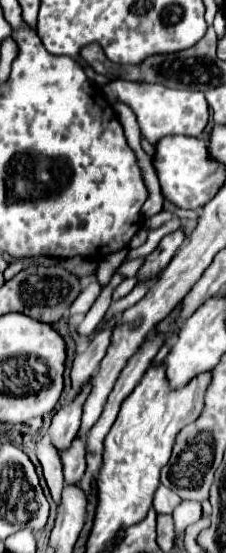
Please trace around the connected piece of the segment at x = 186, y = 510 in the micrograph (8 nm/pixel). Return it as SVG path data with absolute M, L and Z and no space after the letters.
M182 501L182 505L178 505L172 515L176 533L180 533L186 529L186 525L192 525L202 517L202 507L198 501Z

